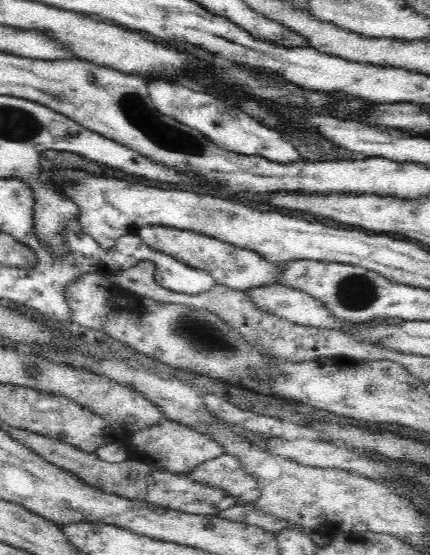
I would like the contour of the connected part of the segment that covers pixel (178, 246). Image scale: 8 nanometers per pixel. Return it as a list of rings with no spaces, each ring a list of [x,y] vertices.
[[[151,224],[141,226],[137,234],[141,241],[153,251],[173,257],[174,260],[195,270],[207,272],[214,278],[216,285],[225,286],[232,290],[247,291],[248,289],[273,285],[278,273],[282,270],[281,264],[272,264],[246,248],[235,247],[228,242],[197,234],[195,231],[179,230],[169,226]]]

